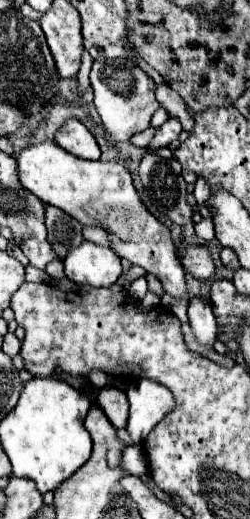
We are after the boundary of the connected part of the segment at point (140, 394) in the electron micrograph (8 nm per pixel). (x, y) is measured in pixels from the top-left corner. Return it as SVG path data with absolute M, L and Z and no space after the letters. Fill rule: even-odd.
M138 381L128 391L130 415L128 415L128 433L134 443L142 443L148 433L158 425L164 413L172 411L172 395L164 385L156 385L154 381Z

